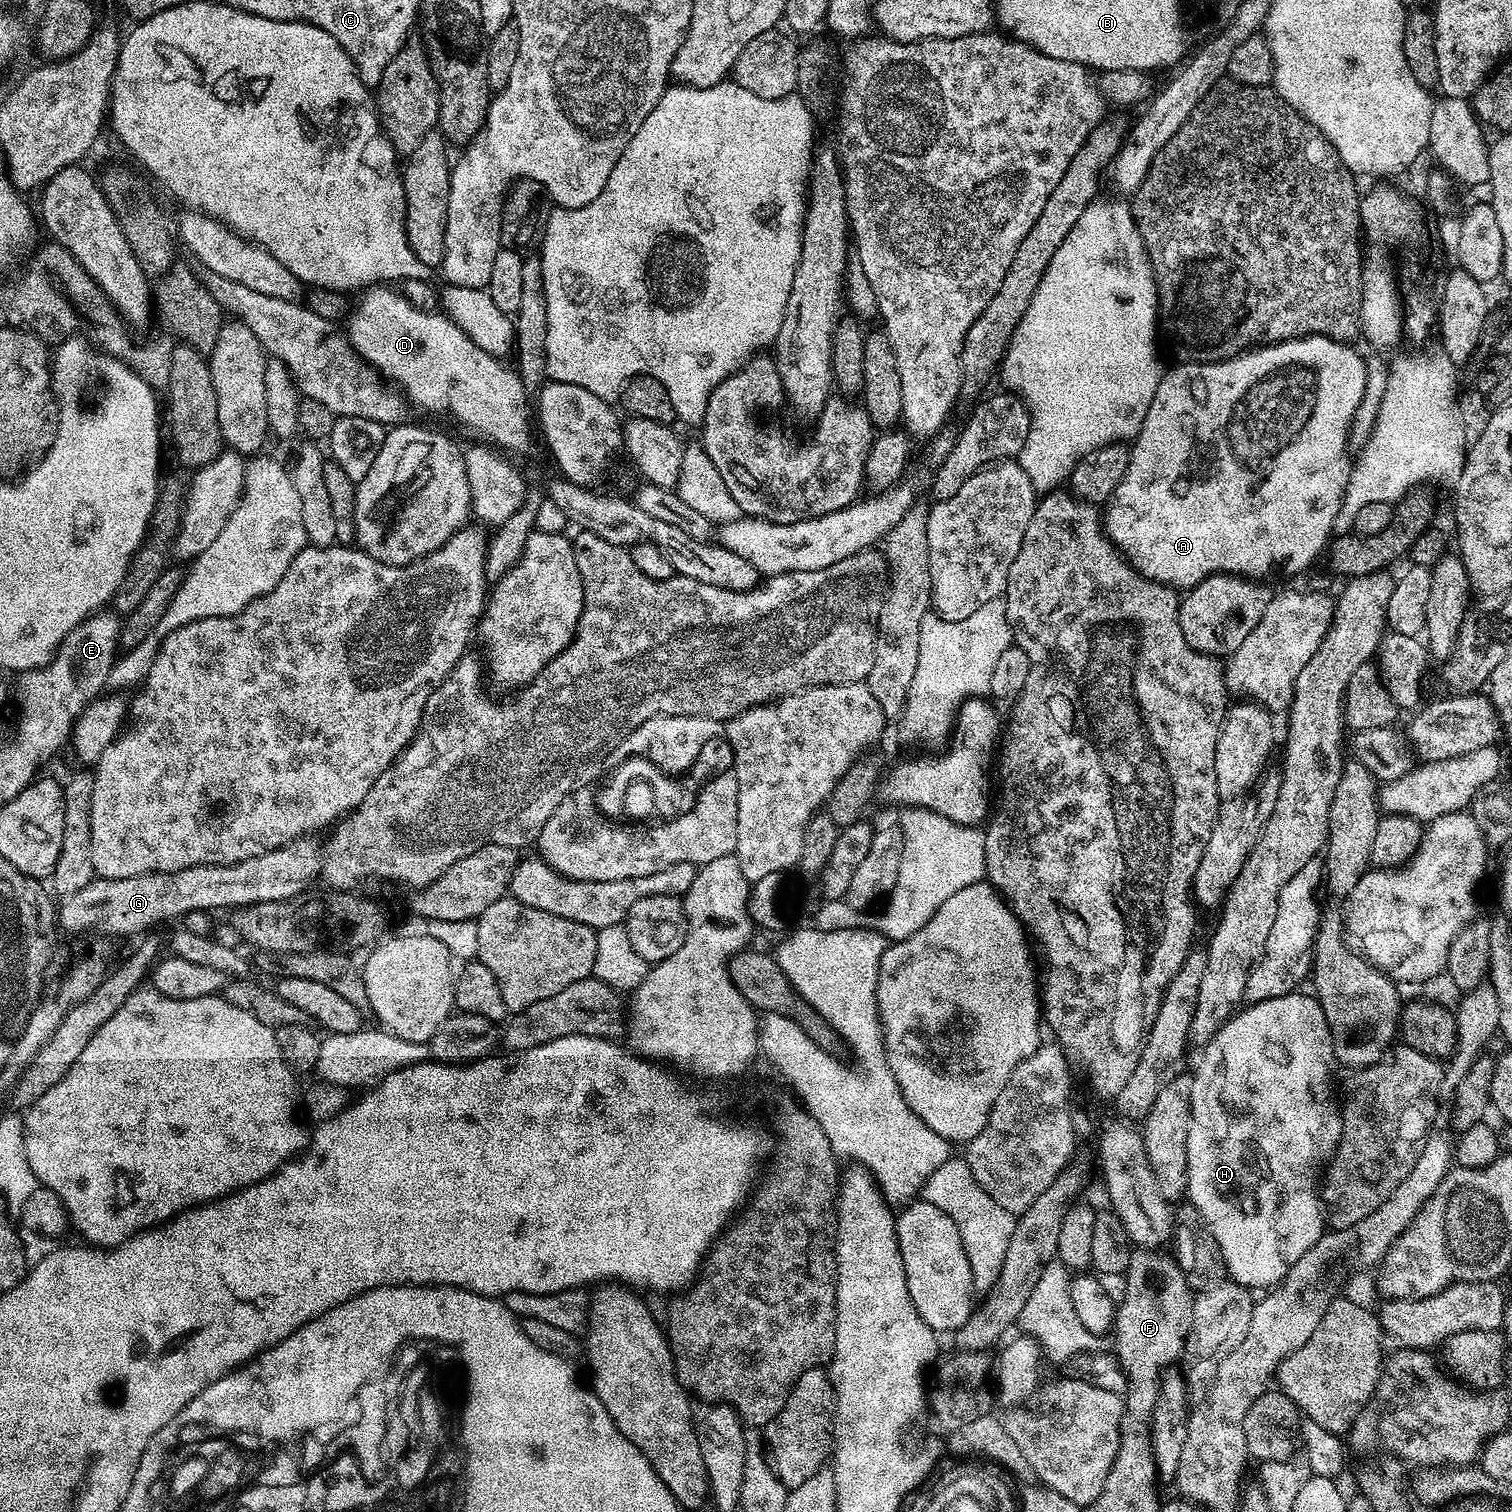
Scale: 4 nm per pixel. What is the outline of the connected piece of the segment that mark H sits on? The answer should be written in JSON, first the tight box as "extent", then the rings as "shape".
{"extent":[1187,990,1344,1290],"shape":[[[1297,990],[1270,998],[1266,1002],[1248,1004],[1241,1007],[1231,1018],[1203,1045],[1200,1061],[1196,1064],[1196,1072],[1192,1078],[1192,1121],[1188,1127],[1188,1191],[1187,1199],[1202,1214],[1210,1234],[1214,1234],[1218,1246],[1222,1250],[1224,1267],[1227,1275],[1237,1284],[1243,1284],[1249,1290],[1268,1290],[1283,1280],[1290,1266],[1310,1250],[1318,1242],[1318,1238],[1326,1231],[1326,1221],[1321,1197],[1318,1189],[1322,1184],[1322,1173],[1326,1165],[1336,1153],[1340,1135],[1344,1129],[1344,1117],[1341,1105],[1332,1097],[1332,1068],[1336,1064],[1336,1055],[1332,1049],[1332,1035],[1326,1022],[1326,1014],[1322,1014],[1322,1006],[1316,1001],[1315,995],[1303,996]]]}

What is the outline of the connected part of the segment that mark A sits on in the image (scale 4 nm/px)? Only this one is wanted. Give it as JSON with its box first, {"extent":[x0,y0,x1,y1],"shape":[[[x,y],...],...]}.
{"extent":[1102,336,1366,590],"shape":[[[1299,336],[1277,344],[1262,344],[1213,364],[1180,362],[1175,365],[1177,368],[1169,367],[1165,371],[1158,382],[1154,402],[1150,402],[1150,410],[1146,410],[1146,422],[1142,422],[1142,430],[1131,445],[1130,466],[1126,466],[1126,474],[1122,474],[1118,490],[1114,490],[1102,512],[1104,533],[1128,559],[1132,568],[1138,570],[1138,574],[1170,588],[1187,590],[1219,572],[1227,572],[1230,576],[1247,576],[1258,581],[1275,572],[1280,576],[1296,576],[1306,571],[1319,556],[1321,559],[1333,535],[1332,527],[1338,524],[1340,503],[1350,471],[1348,431],[1352,428],[1352,419],[1360,412],[1362,394],[1366,390],[1365,357],[1359,356],[1352,347],[1351,343],[1325,336]]]}

